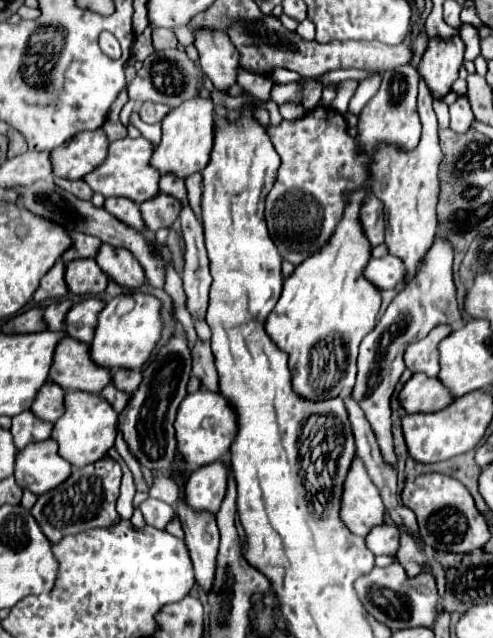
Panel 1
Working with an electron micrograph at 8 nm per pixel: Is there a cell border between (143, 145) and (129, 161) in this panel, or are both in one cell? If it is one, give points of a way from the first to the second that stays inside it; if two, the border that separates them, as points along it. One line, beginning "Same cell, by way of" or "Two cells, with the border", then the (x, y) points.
Same cell, by way of (133, 150)

